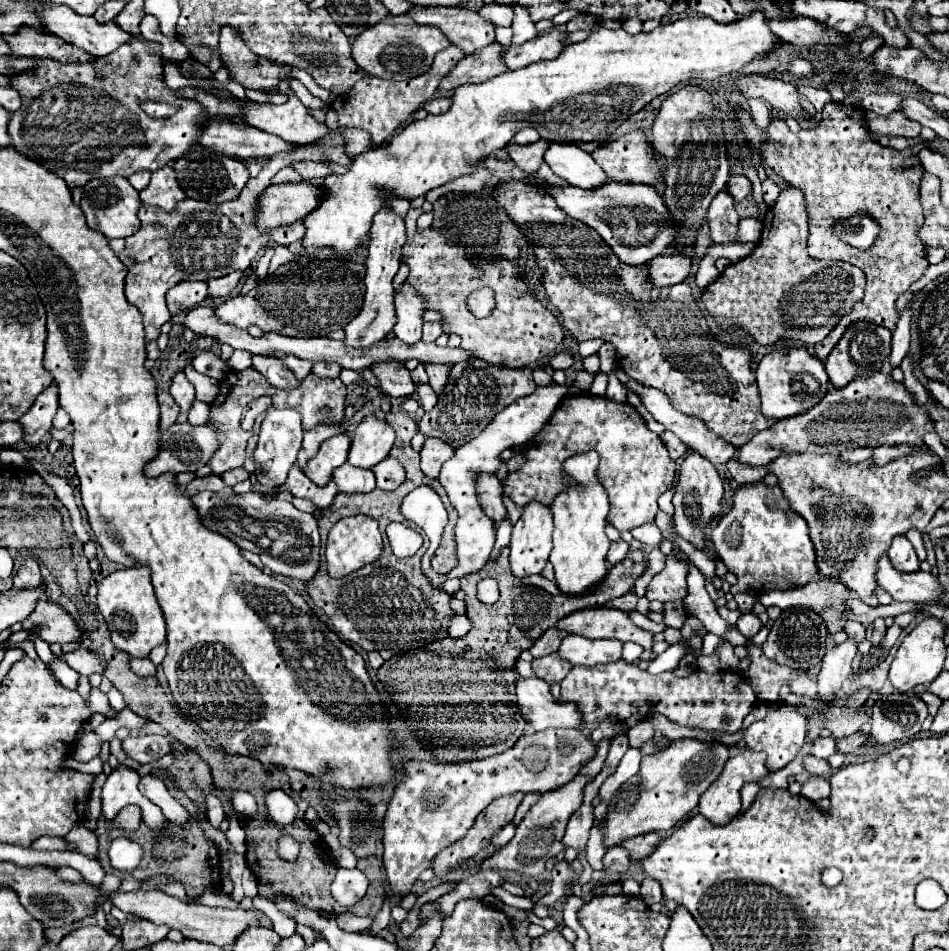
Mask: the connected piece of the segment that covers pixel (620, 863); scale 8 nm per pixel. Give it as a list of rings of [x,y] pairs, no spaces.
[[[620,844],[612,846],[606,856],[604,856],[604,878],[602,882],[618,882],[622,880],[622,874],[630,868],[630,856],[626,852],[626,848],[622,848]]]

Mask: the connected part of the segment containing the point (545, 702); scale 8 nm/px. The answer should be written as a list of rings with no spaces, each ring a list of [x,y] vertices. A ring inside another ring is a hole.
[[[518,678],[514,682],[518,696],[518,710],[530,730],[546,728],[574,728],[580,724],[580,712],[576,704],[566,700],[554,700],[550,688],[540,678]]]

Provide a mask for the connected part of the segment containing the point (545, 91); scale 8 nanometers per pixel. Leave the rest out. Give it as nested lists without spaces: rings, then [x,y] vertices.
[[[752,12],[750,16],[740,18],[734,24],[718,24],[708,16],[686,16],[670,24],[662,24],[656,30],[630,36],[622,28],[608,30],[600,28],[592,32],[584,42],[566,46],[558,58],[550,62],[530,64],[520,70],[506,70],[504,74],[482,82],[482,84],[462,84],[454,90],[452,106],[446,114],[428,114],[424,120],[408,124],[400,134],[396,134],[390,144],[374,148],[374,152],[364,152],[354,158],[354,164],[346,174],[330,174],[322,180],[324,198],[318,208],[312,210],[302,222],[306,234],[302,238],[302,254],[296,256],[290,264],[306,266],[316,260],[316,254],[324,248],[334,250],[340,260],[346,260],[348,254],[354,254],[360,248],[360,242],[370,230],[372,218],[382,208],[398,198],[412,202],[418,196],[424,196],[428,190],[444,186],[450,180],[472,174],[474,168],[496,150],[508,146],[512,136],[522,128],[534,128],[540,138],[556,140],[564,144],[576,144],[586,152],[594,152],[600,144],[606,144],[612,132],[624,122],[630,114],[642,110],[652,98],[670,92],[678,84],[690,80],[714,80],[724,74],[738,72],[740,66],[748,64],[754,56],[772,52],[776,46],[776,36],[770,32],[762,12]]]

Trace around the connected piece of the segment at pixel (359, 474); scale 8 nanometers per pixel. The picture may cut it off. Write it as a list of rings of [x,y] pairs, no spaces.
[[[342,464],[332,472],[332,480],[342,494],[356,494],[356,492],[372,492],[376,488],[376,480],[372,470],[364,468],[350,468],[350,464]]]

